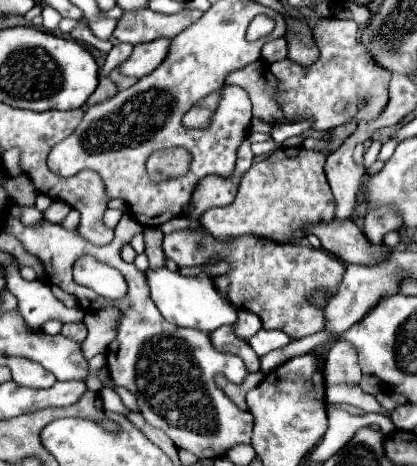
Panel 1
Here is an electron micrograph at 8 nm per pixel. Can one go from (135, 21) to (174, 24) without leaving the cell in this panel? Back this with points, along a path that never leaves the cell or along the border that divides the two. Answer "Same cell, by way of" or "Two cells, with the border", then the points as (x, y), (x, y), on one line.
Same cell, by way of (139, 18)

